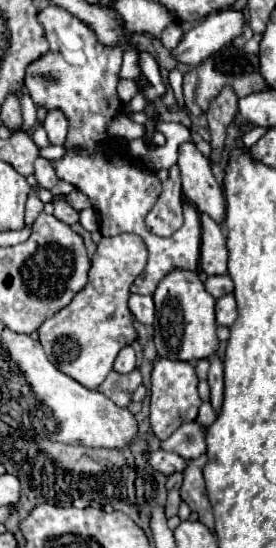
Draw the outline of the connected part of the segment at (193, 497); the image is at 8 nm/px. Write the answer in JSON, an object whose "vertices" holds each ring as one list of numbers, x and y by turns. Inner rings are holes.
{"vertices":[[199,456,195,460,189,460,183,470,183,486,181,486,181,498,189,504,193,512,199,514,199,520,213,530,213,512,211,502,207,498,205,480,203,480,203,466,207,464,207,456]]}

